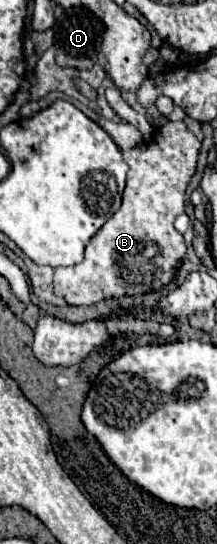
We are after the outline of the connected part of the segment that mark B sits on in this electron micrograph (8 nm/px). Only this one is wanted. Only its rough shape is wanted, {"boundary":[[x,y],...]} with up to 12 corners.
{"boundary":[[185,121],[123,151],[119,211],[83,263],[55,269],[67,305],[149,293],[185,257],[201,141]]}

